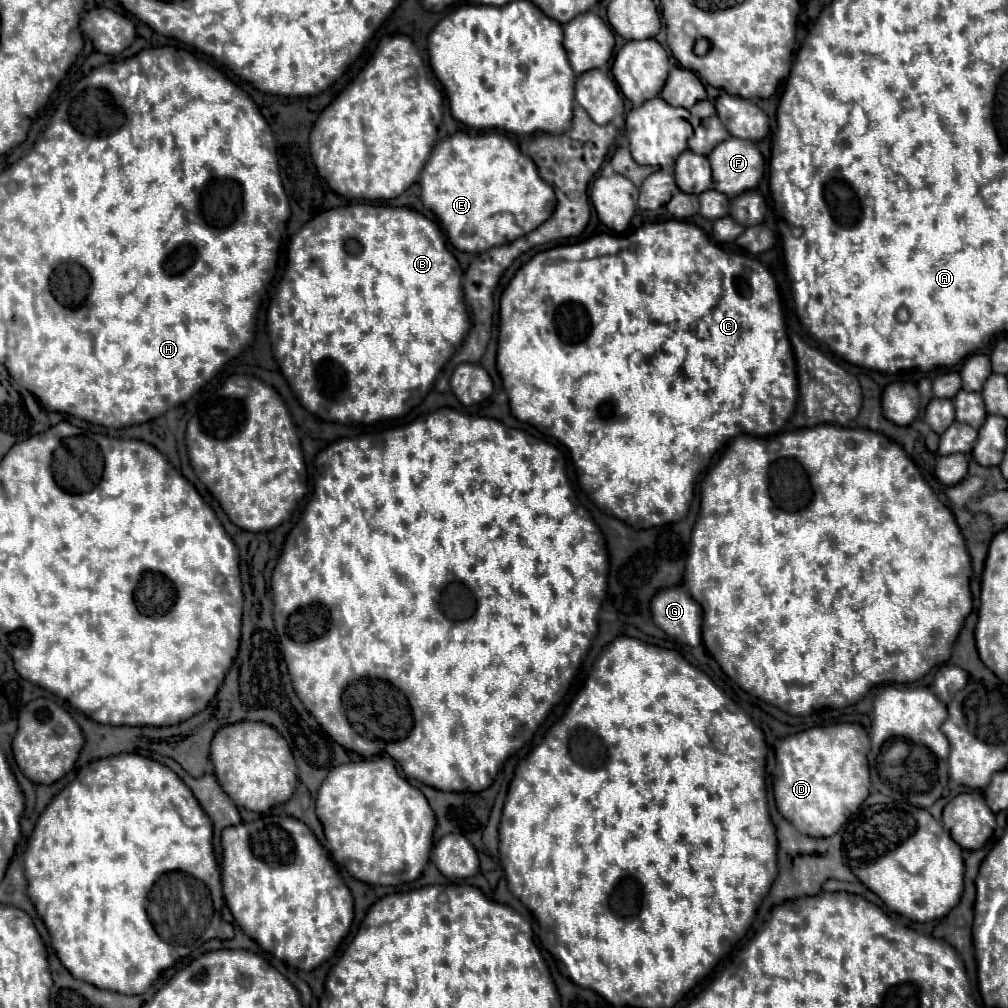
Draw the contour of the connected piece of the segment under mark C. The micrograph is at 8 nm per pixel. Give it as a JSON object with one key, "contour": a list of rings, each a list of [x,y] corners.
{"contour":[[[678,219],[646,223],[624,235],[602,233],[574,245],[558,245],[534,255],[526,265],[522,265],[500,299],[498,371],[510,397],[512,415],[522,423],[540,427],[546,435],[566,445],[576,465],[580,485],[590,499],[606,513],[622,519],[634,529],[650,529],[684,519],[694,497],[696,477],[708,467],[712,455],[742,433],[754,437],[780,433],[794,413],[798,395],[794,351],[784,329],[784,315],[774,277],[758,259],[718,247],[708,241],[700,227]]]}

